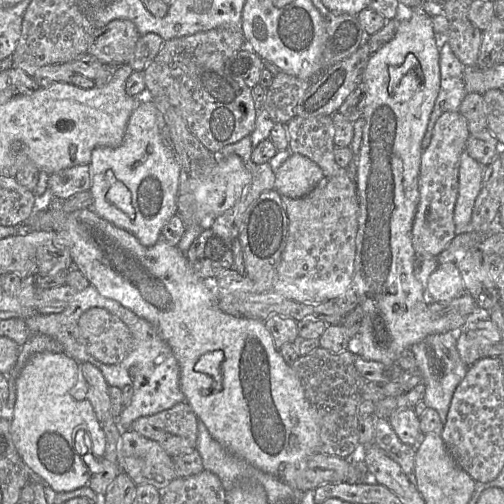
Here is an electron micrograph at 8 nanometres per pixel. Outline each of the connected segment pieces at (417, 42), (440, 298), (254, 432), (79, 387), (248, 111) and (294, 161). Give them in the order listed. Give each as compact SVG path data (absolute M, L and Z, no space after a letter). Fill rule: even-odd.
M423 6L411 8L408 19L400 21L394 38L371 54L362 73L362 82L366 87L362 116L365 125L356 175L359 208L352 288L363 310L363 319L354 347L358 355L367 360L392 365L402 352L427 336L464 330L465 326L484 315L481 311L443 316L432 314L424 297L423 285L415 275L412 226L419 203L421 143L440 87L439 51L431 17Z
M455 263L438 265L428 279L427 291L434 302L449 302L466 292Z
M53 198L43 211L53 211L52 231L68 241L73 266L80 270L100 295L119 302L155 327L177 359L180 388L185 401L215 440L231 454L271 475L277 475L282 465L299 462L318 452L320 426L317 412L305 397L298 376L275 346L264 321L223 312L210 288L216 278L199 277L186 254L177 246L170 245L162 236L153 246L145 247L133 234L114 226L90 208L64 212L61 208L62 201ZM215 350L222 350L224 354L219 391L215 390L215 381L211 376L194 369L203 354Z
M43 352L34 355L20 371L16 379L16 401L10 421L10 433L14 445L32 474L41 478L57 492L68 492L88 485L90 468L79 454L75 436L84 431L89 453L102 459L106 450L106 436L93 407L86 398L87 386L80 373L80 363L65 352Z
M215 28L164 42L156 57L143 70L145 92L169 101L180 113L190 132L213 153L250 135L255 127L256 108L252 89L225 73L225 62L244 49L248 49L248 44L242 32Z
M292 153L276 171L274 189L281 196L301 198L310 193L323 177L315 162Z

